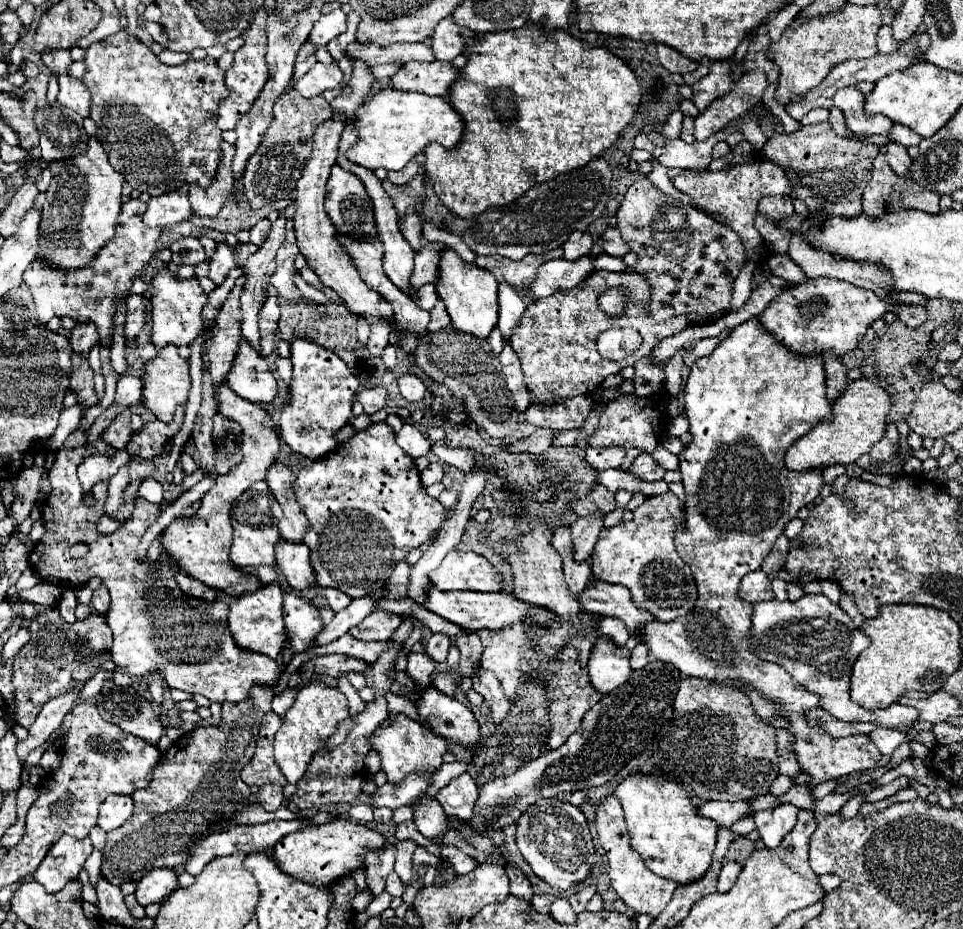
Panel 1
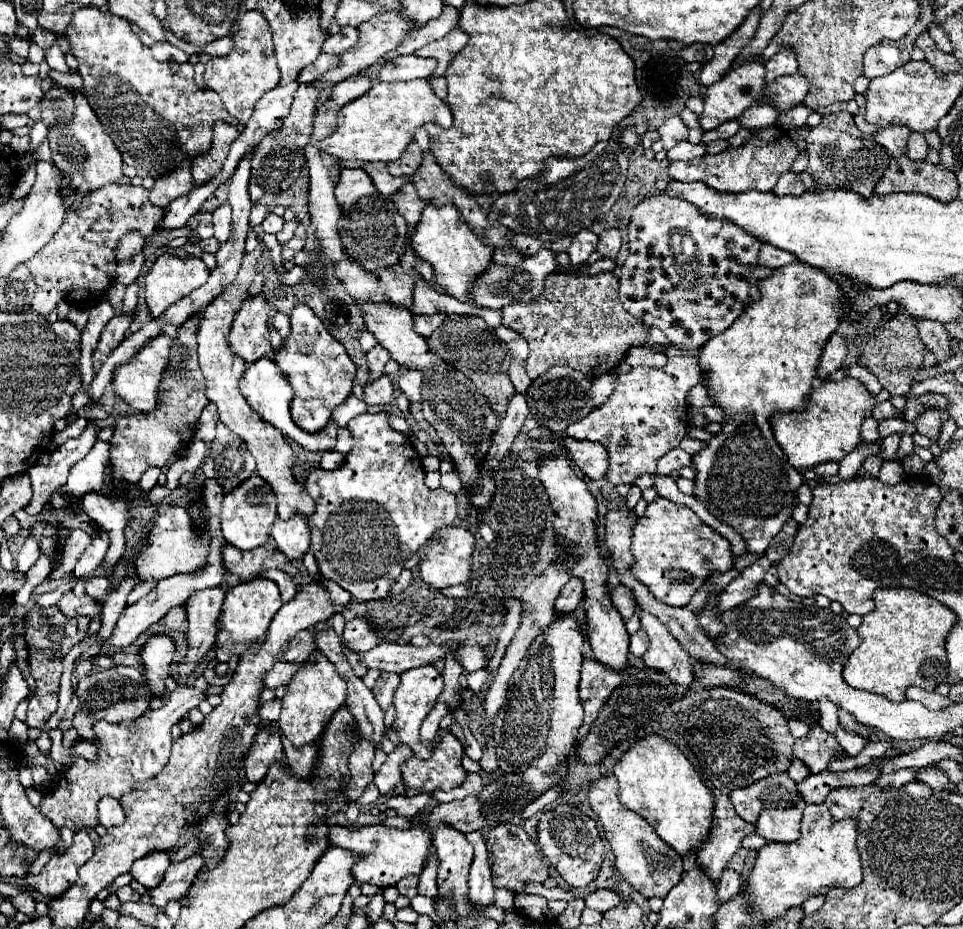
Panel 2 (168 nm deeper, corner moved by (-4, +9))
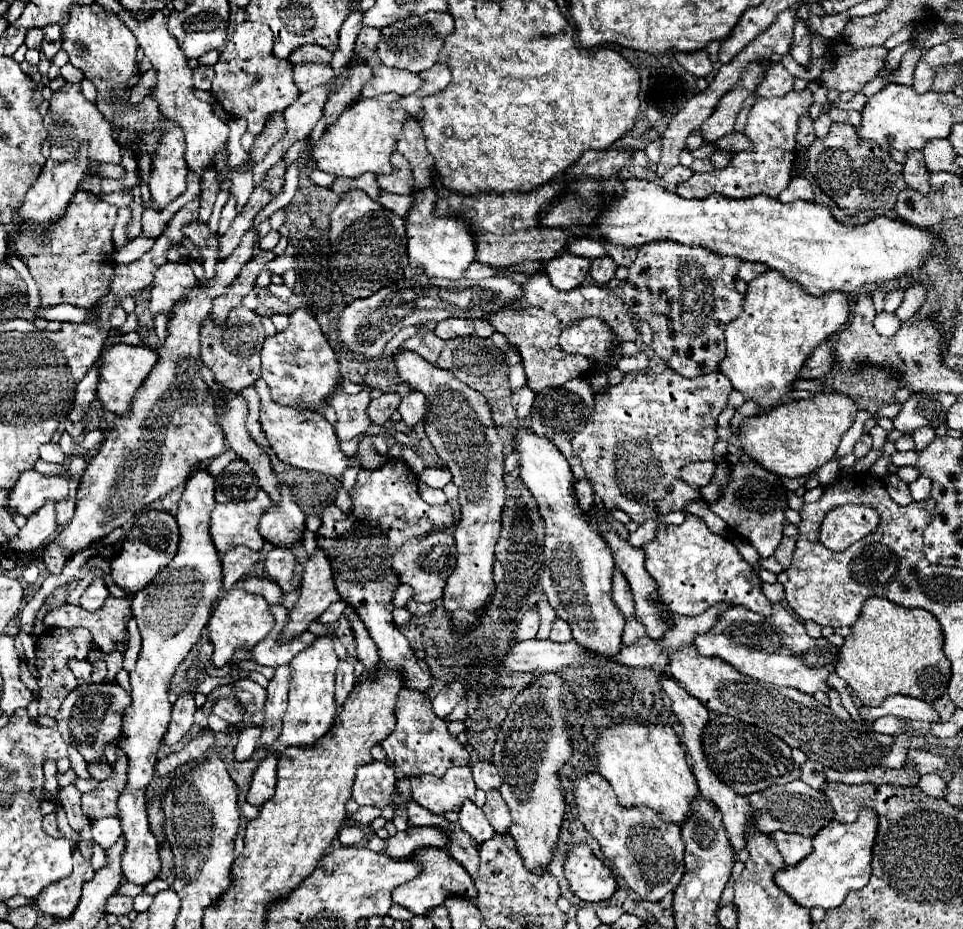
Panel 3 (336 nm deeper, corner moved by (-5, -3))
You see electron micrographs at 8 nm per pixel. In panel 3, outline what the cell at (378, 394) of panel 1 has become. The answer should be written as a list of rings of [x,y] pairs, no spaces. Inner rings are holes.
[[[383,393],[381,397],[371,401],[371,405],[367,409],[367,415],[371,417],[373,423],[383,425],[385,421],[391,419],[393,411],[399,407],[399,401],[401,401],[399,395],[395,395],[395,393]]]

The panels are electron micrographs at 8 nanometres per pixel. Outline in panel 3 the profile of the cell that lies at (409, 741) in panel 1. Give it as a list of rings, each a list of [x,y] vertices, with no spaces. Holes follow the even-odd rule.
[[[451,767],[443,777],[413,777],[411,795],[425,809],[459,811],[459,801],[475,797],[475,783],[469,767]]]

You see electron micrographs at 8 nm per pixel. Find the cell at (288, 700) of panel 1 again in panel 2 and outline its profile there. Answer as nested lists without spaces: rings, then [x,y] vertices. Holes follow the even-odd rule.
[[[280,699],[266,701],[266,703],[264,703],[264,705],[258,709],[258,717],[266,719],[266,721],[278,721],[280,707],[282,707],[282,701],[280,701]]]

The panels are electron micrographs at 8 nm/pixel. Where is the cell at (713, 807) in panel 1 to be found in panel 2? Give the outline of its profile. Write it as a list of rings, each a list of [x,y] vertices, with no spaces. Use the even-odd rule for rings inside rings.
[[[778,773],[774,777],[756,781],[750,787],[734,789],[730,799],[736,813],[748,823],[756,823],[762,809],[786,809],[802,803],[798,787],[788,773]]]

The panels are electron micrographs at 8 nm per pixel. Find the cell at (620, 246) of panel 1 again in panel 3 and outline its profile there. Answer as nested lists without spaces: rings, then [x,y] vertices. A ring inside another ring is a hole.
[[[597,257],[593,259],[589,273],[597,283],[607,283],[611,277],[615,277],[615,269],[617,269],[617,263],[613,257]]]

